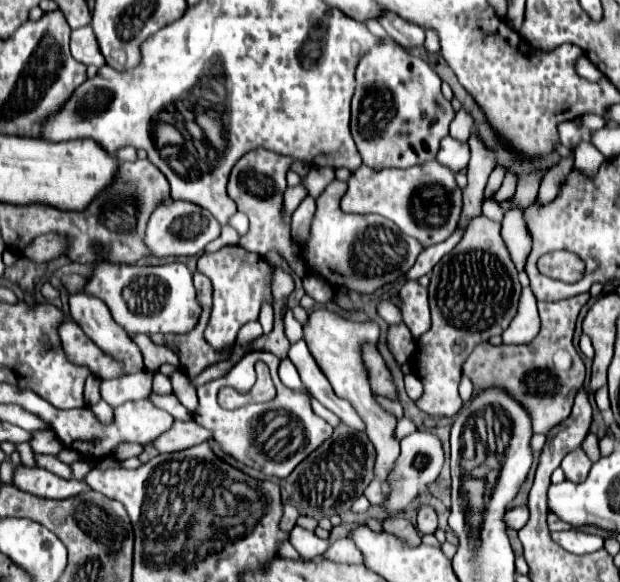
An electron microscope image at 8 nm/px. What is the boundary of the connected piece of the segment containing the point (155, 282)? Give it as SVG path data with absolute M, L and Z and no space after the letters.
M93 244L99 254L99 262L93 266L93 274L83 290L105 302L113 320L129 334L187 334L199 322L201 308L193 288L193 274L181 262L165 266L129 266L113 264L101 252L99 244Z

